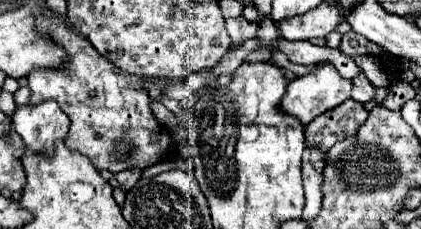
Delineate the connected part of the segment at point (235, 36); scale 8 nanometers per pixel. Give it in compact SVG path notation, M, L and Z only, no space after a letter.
M243 16L226 19L227 31L232 43L241 43L255 37L260 24L246 20Z

